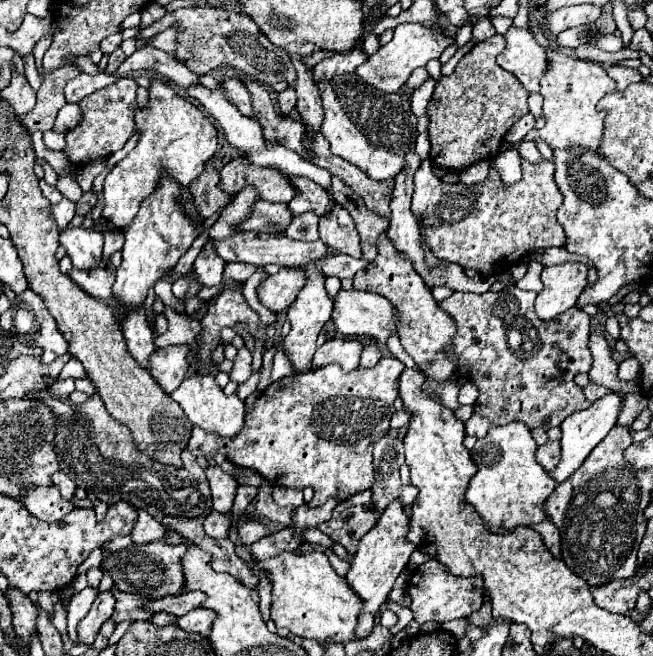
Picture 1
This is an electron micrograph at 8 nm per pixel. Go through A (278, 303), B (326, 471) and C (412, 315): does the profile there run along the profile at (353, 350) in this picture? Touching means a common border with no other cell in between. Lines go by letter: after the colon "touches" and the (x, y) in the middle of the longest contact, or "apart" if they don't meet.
A: apart
B: touches (338, 364)
C: apart

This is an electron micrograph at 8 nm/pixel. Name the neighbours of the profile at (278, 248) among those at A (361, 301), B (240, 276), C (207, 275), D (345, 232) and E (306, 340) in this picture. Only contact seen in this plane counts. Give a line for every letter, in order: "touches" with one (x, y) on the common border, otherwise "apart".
A: apart
B: touches (244, 262)
C: touches (217, 252)
D: touches (325, 243)
E: touches (308, 263)

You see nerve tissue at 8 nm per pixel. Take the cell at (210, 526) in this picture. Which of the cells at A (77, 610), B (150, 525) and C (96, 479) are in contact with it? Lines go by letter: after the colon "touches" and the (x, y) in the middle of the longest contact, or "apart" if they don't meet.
A: apart
B: apart
C: touches (205, 531)

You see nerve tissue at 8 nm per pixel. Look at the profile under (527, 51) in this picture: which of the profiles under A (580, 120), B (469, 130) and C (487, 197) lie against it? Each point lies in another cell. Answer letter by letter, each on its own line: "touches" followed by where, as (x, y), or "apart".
A: touches (546, 55)
B: touches (509, 71)
C: apart

